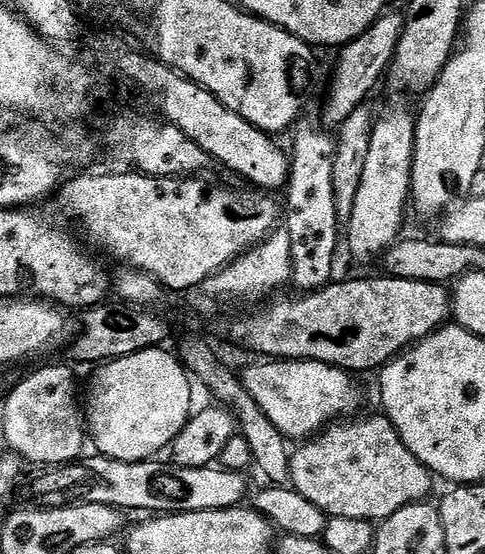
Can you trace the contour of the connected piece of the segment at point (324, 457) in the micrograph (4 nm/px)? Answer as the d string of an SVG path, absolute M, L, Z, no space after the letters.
M377 415L378 417L366 417L363 421L354 421L358 419L339 419L326 426L321 433L301 442L290 454L290 479L289 484L300 495L304 495L304 499L316 503L316 507L320 507L320 511L326 513L327 518L339 517L340 519L364 519L381 523L388 520L392 515L396 515L396 511L400 511L400 507L408 507L416 505L427 500L426 497L430 493L430 488L436 484L435 478L430 470L424 467L424 463L420 463L420 459L416 459L416 455L412 455L412 451L408 451L408 447L404 447L404 443L400 439L400 435L396 431L396 427L385 417L385 415Z

